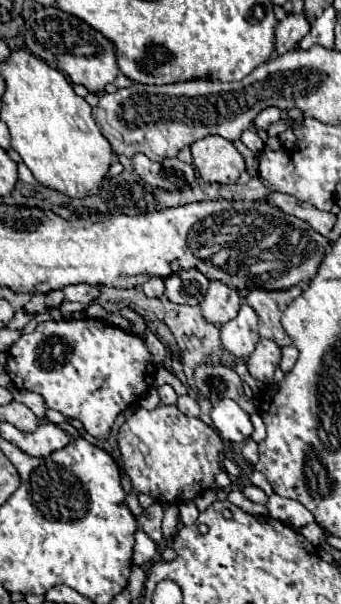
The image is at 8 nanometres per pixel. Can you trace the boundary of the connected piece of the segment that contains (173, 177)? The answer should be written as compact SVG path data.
M137 153L133 157L133 169L141 177L141 181L145 181L147 185L167 189L167 191L181 189L195 179L193 165L187 165L177 157L165 163L153 163L143 153Z

